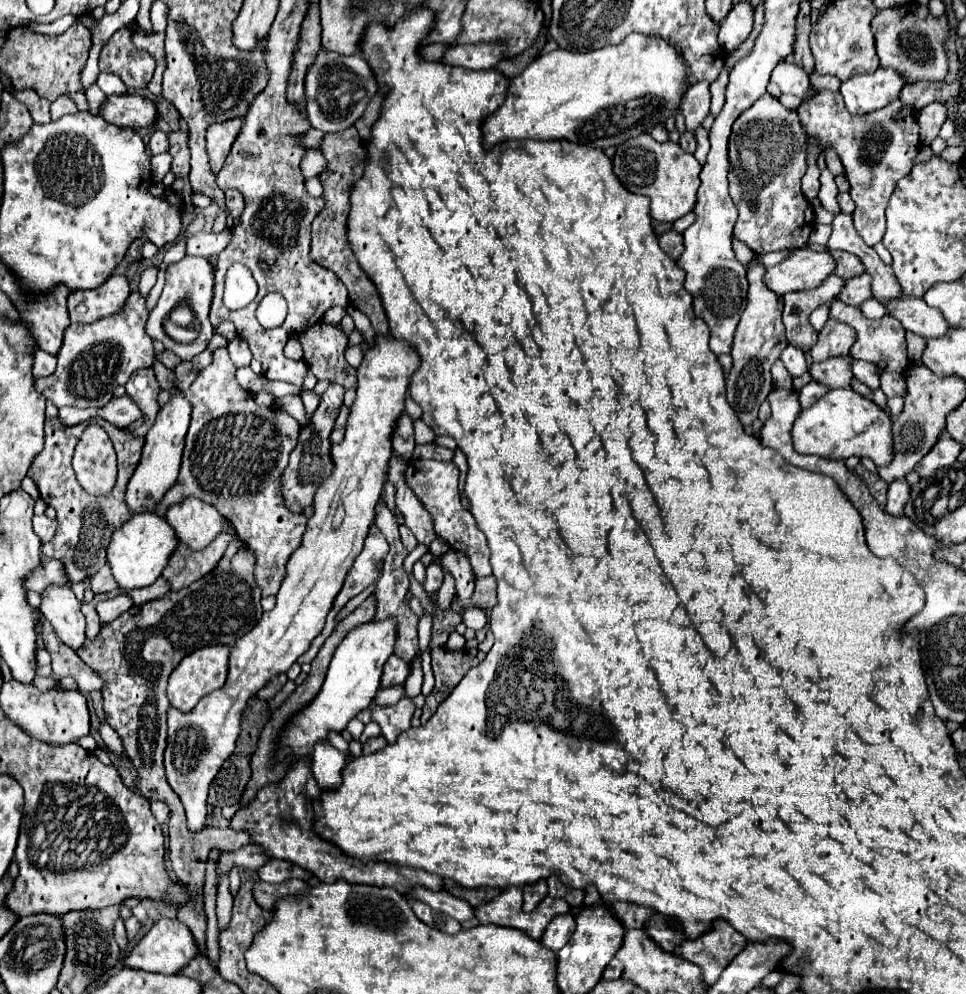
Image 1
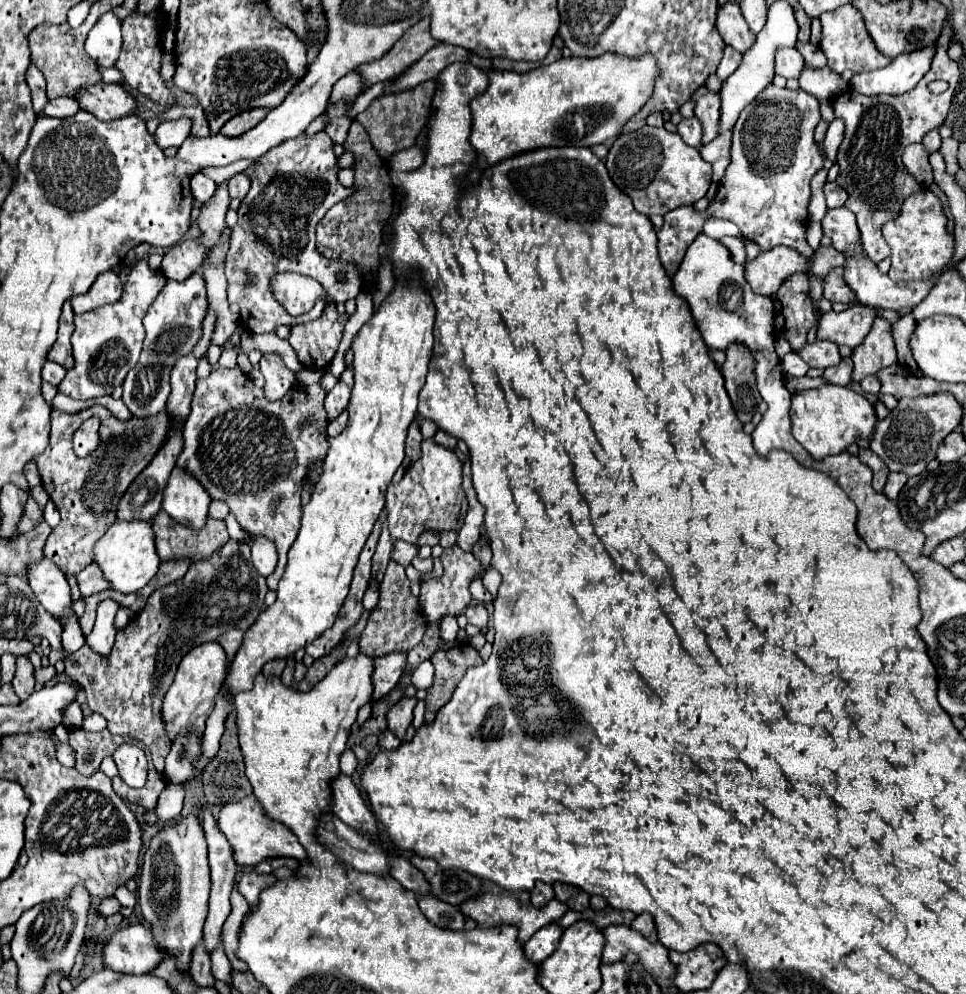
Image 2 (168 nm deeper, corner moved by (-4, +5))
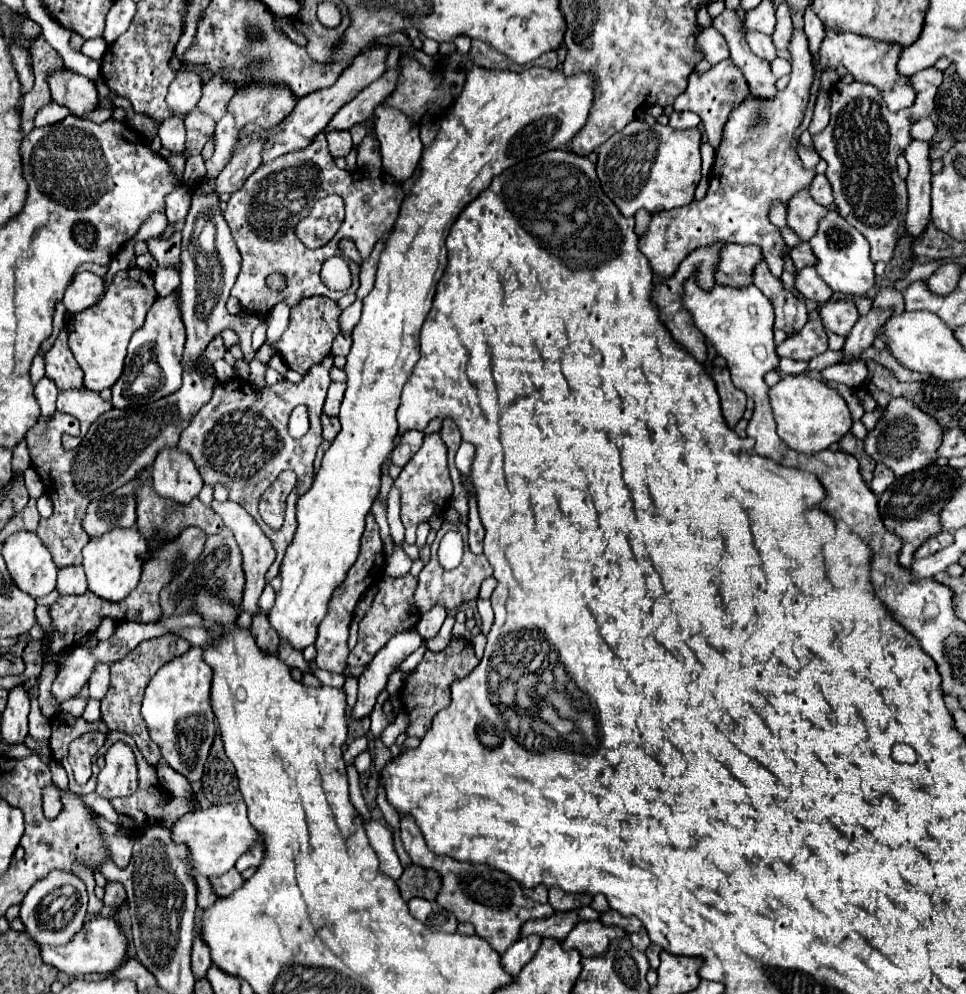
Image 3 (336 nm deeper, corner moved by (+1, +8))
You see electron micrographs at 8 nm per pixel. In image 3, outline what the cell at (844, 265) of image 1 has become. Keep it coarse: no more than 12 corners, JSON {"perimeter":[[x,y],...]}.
{"perimeter":[[810,244],[790,248],[794,268],[814,266]]}

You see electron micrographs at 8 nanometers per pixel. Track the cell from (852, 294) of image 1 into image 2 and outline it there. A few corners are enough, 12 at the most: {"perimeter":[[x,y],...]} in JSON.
{"perimeter":[[843,267],[825,277],[823,295],[831,303],[853,303]]}

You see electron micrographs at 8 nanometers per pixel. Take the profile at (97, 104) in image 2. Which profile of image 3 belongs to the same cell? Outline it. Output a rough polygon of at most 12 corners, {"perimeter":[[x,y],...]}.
{"perimeter":[[56,70],[52,100],[76,116],[98,106],[96,86],[76,72]]}

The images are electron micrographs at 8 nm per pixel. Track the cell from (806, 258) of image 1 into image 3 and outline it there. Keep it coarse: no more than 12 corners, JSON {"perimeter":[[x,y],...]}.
{"perimeter":[[726,244],[714,280],[734,288],[752,284],[760,248]]}

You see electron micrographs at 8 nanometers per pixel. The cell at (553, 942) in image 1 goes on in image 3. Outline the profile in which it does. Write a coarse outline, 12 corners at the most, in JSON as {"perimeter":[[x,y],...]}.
{"perimeter":[[538,936],[520,938],[500,958],[514,978],[540,948]]}

